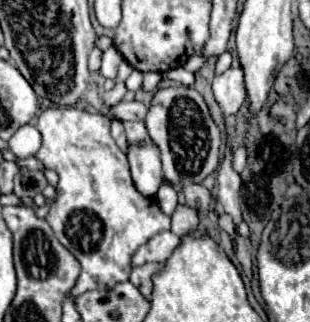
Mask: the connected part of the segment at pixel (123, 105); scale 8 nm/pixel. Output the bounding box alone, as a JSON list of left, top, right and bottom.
[112,102,148,120]

